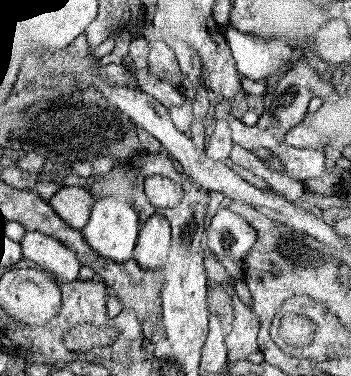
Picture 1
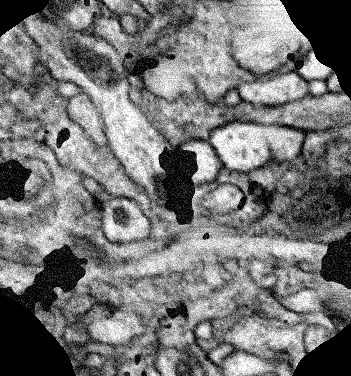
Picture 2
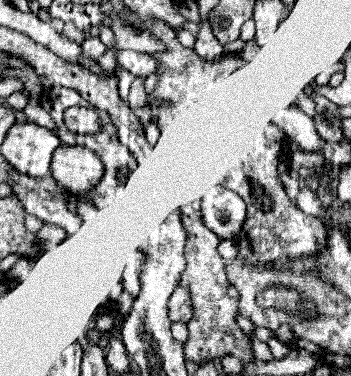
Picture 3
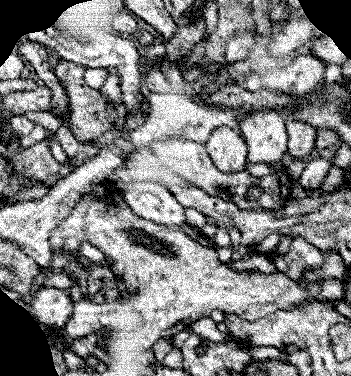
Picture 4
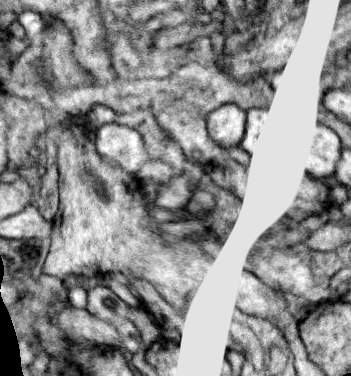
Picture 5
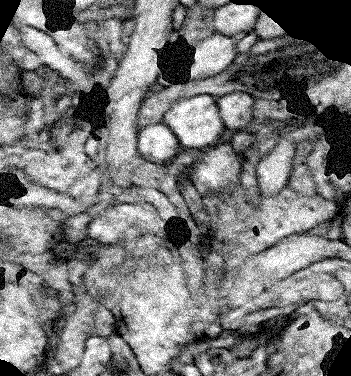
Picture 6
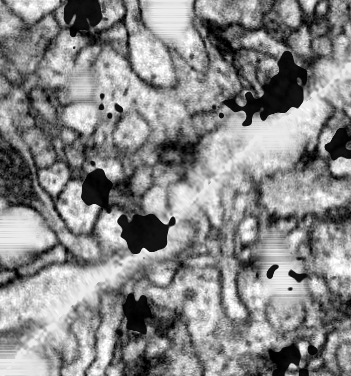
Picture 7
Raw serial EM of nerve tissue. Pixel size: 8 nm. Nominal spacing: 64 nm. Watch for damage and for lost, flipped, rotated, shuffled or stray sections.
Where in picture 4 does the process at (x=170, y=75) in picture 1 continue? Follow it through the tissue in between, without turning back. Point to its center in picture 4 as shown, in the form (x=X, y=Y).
(x=332, y=288)

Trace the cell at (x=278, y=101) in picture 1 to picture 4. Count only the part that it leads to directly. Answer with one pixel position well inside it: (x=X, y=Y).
(x=202, y=358)

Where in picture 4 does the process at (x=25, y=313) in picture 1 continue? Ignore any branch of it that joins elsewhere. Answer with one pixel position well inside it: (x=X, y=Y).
(x=295, y=33)

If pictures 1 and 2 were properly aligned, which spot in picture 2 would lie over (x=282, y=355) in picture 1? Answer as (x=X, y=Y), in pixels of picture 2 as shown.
(x=20, y=152)

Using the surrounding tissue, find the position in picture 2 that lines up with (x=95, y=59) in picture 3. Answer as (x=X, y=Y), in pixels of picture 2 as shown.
(x=256, y=255)

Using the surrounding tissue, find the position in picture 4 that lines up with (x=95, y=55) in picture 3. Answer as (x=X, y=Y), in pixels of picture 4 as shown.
(x=275, y=250)

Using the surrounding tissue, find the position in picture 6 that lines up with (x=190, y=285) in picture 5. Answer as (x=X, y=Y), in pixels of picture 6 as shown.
(x=260, y=283)

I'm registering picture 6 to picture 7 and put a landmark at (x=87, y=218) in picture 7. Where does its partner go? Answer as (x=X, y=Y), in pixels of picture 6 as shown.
(x=177, y=120)

